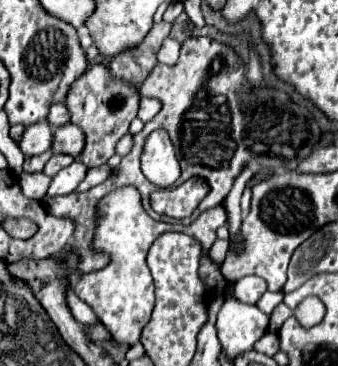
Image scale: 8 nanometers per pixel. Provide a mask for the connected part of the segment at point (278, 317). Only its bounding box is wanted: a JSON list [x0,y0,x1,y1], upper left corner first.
[268,302,293,331]

